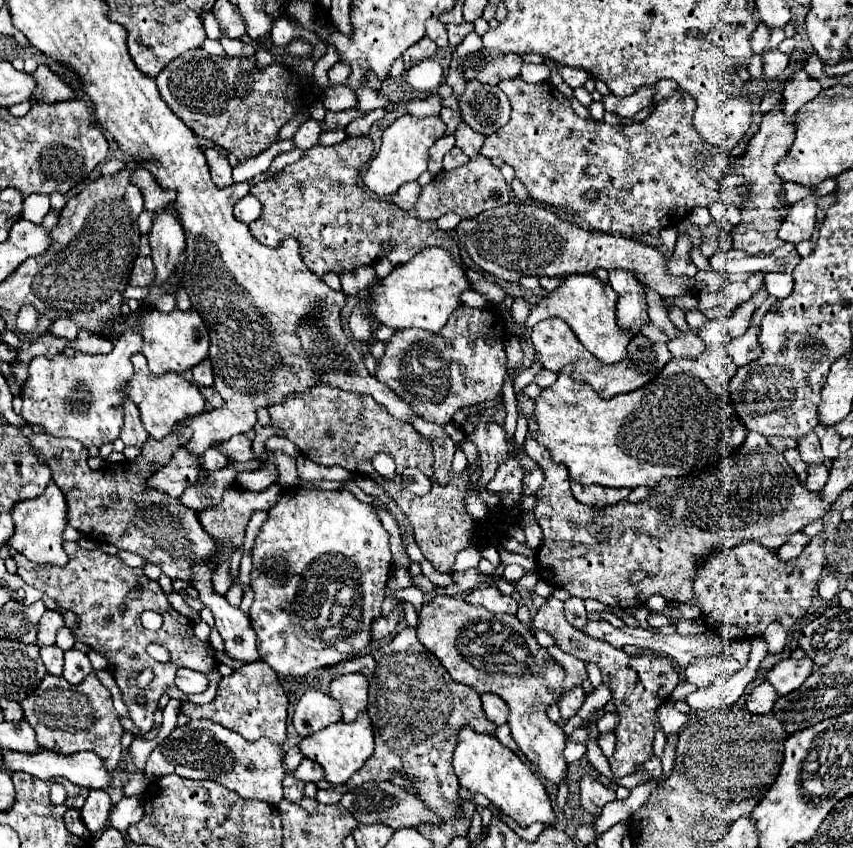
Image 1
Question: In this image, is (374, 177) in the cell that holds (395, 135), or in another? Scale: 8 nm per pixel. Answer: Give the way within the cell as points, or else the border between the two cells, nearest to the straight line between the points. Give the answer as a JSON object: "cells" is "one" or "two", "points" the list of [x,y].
{"cells":"one","points":[[385,157]]}

